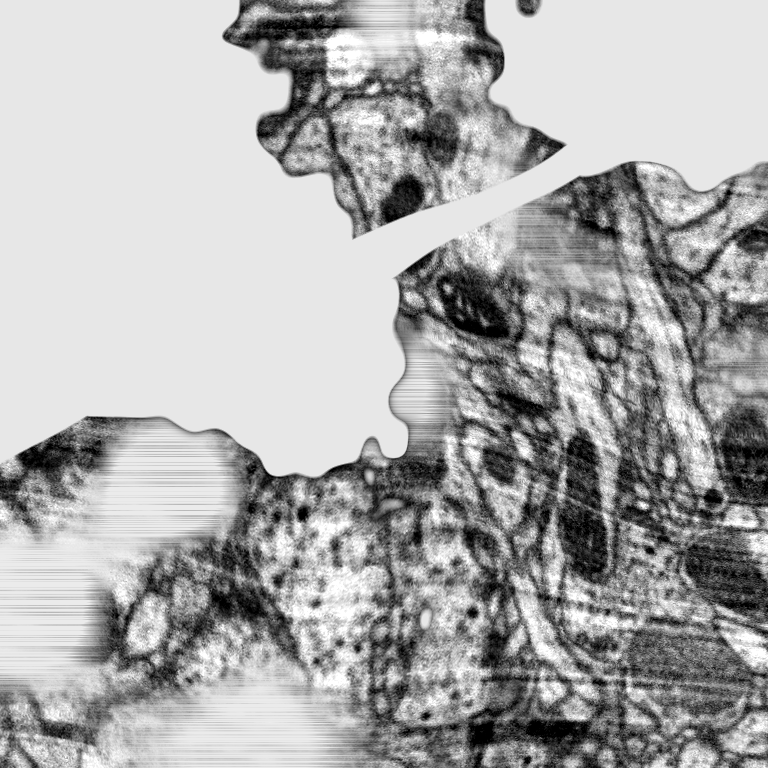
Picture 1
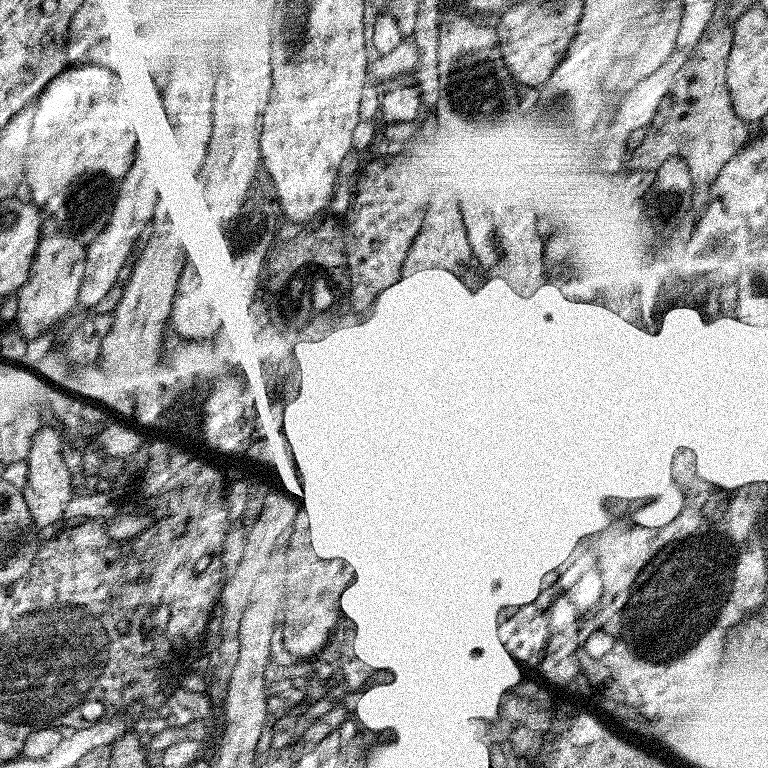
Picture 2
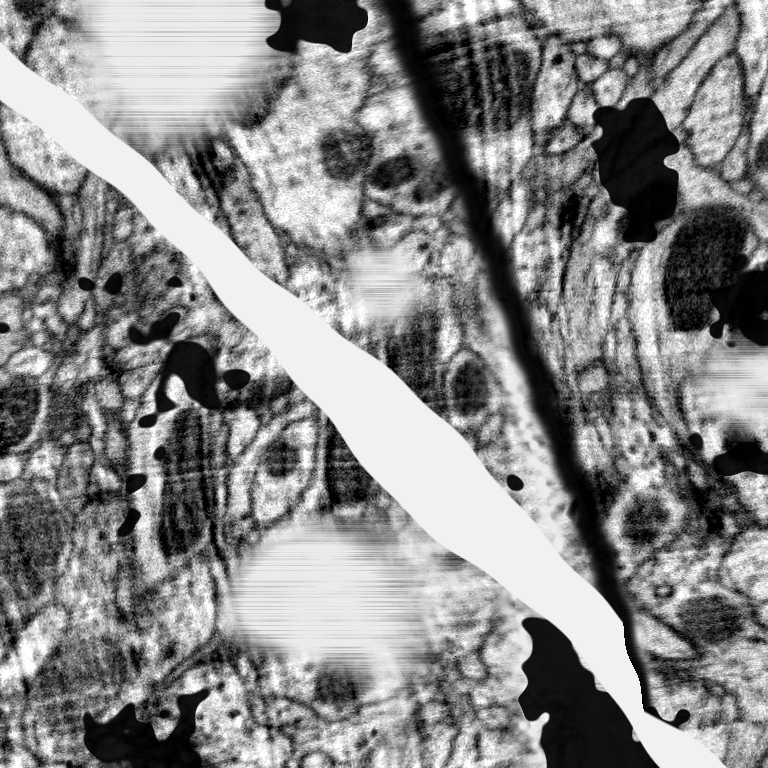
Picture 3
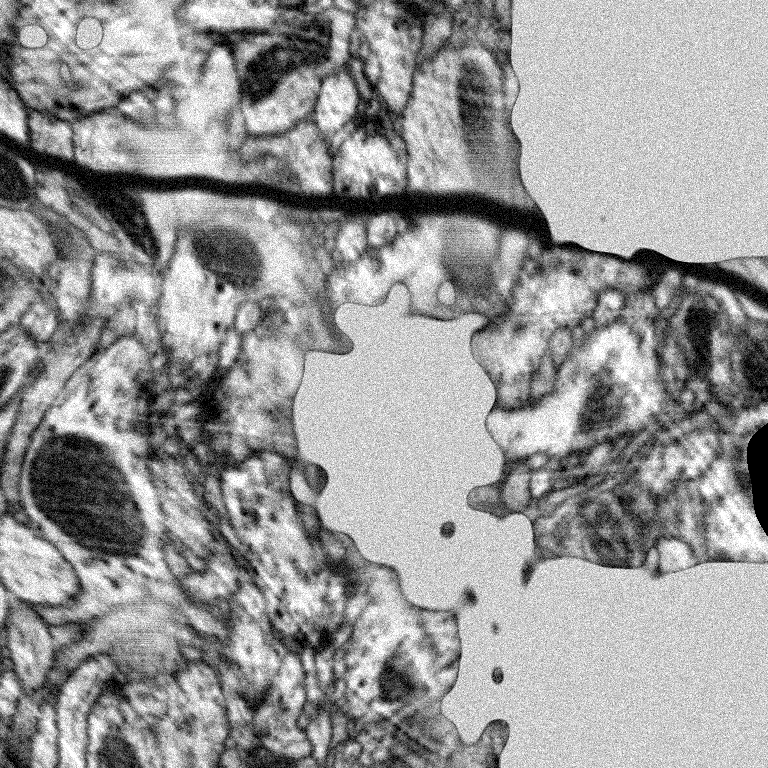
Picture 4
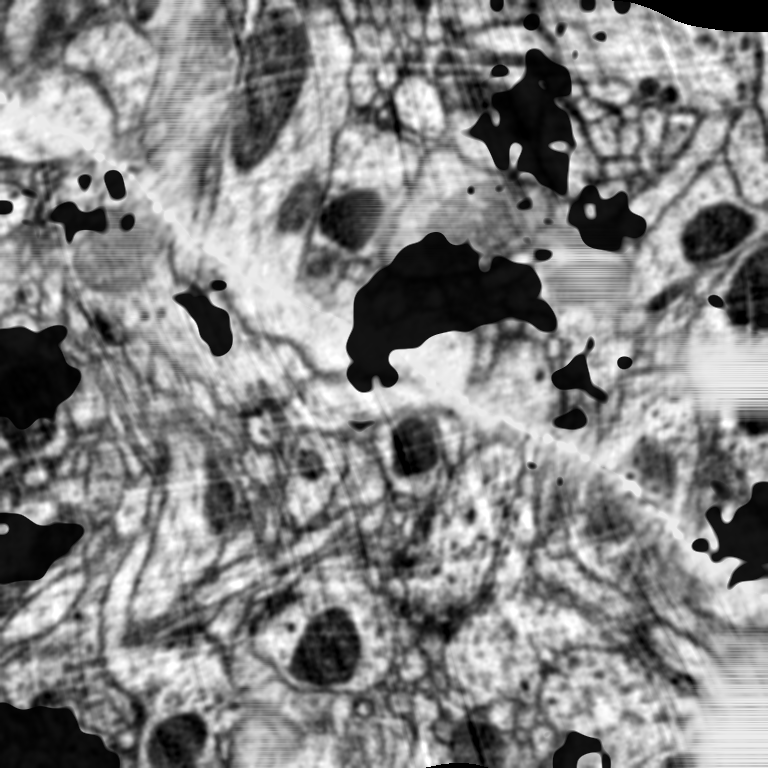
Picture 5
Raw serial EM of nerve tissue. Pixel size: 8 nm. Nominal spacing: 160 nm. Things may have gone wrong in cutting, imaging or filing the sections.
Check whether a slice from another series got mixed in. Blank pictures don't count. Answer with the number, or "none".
none

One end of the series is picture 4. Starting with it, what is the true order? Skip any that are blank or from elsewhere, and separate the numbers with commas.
4, 5, 3, 1, 2

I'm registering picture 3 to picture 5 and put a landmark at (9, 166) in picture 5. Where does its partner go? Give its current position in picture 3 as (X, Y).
(6, 182)

